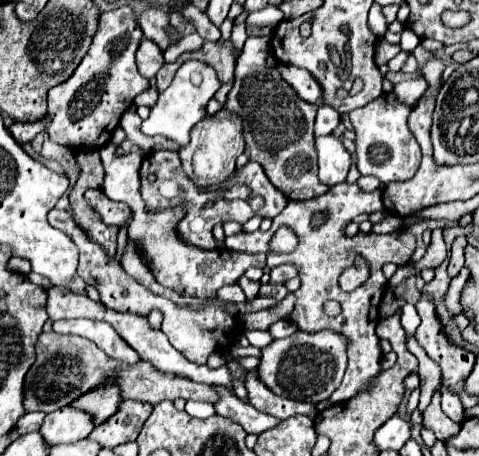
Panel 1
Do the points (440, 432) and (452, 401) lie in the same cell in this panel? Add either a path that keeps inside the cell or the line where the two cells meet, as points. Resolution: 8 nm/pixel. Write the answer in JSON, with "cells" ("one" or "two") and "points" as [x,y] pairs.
{"cells":"two","points":[[440,388],[443,413],[454,422],[461,423]]}

